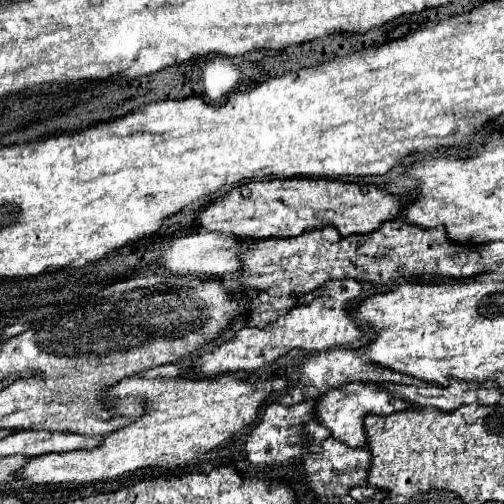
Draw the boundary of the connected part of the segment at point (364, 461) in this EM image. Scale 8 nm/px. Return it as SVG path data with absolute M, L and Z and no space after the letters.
M328 439L324 443L324 451L318 455L304 455L302 457L302 465L304 465L304 475L306 475L306 483L310 485L310 489L316 495L346 495L352 487L356 485L364 485L366 483L366 473L370 469L370 451L366 447L362 449L352 449L346 447L342 441L336 439Z

